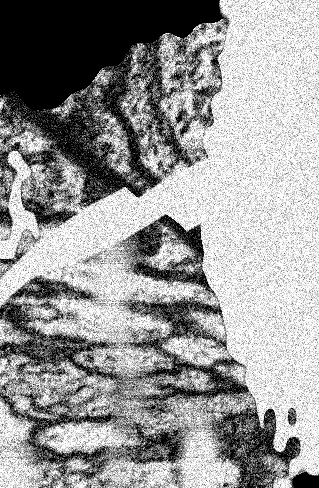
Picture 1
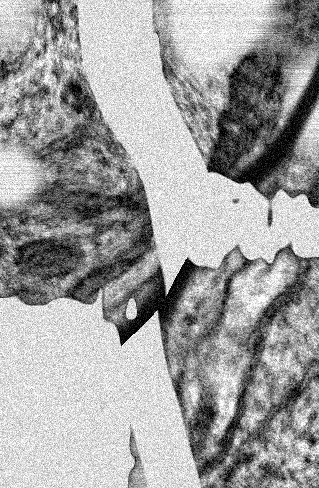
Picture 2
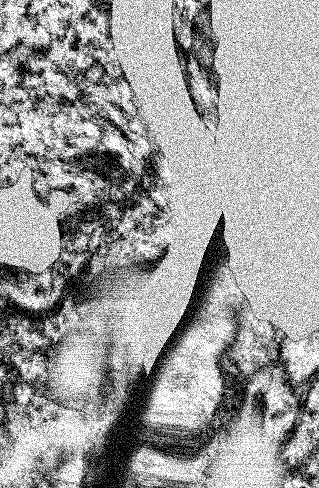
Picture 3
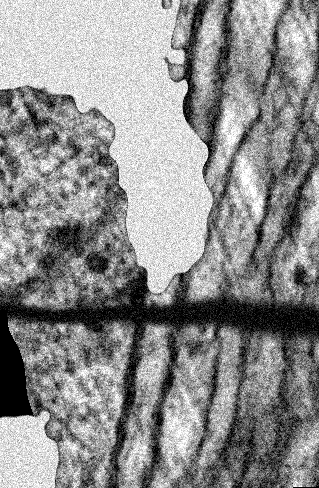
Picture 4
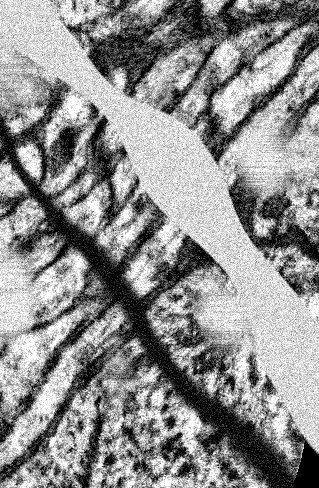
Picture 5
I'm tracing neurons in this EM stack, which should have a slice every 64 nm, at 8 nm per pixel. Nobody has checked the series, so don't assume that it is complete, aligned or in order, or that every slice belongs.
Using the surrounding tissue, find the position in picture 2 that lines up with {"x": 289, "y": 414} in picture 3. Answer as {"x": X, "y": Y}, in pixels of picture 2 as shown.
{"x": 246, "y": 357}

